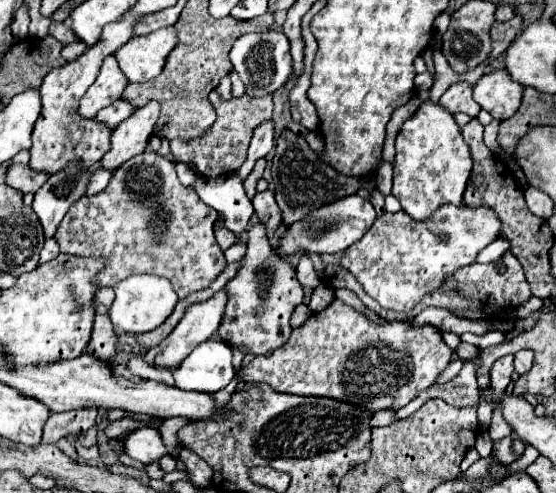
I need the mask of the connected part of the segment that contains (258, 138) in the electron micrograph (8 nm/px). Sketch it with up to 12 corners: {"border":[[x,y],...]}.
{"border":[[274,119],[254,129],[248,159],[236,173],[246,179],[256,159],[274,145]]}

